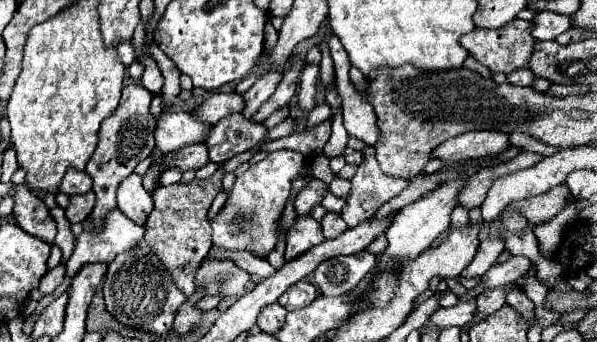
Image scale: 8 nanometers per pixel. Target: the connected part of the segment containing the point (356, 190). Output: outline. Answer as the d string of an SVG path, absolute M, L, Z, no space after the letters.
M365 145L363 163L359 165L355 177L351 179L353 187L347 195L347 205L343 207L341 215L349 227L355 227L375 215L375 209L379 205L385 205L395 193L403 191L403 185L407 185L405 179L393 179L381 173L377 159L375 159L375 147Z

